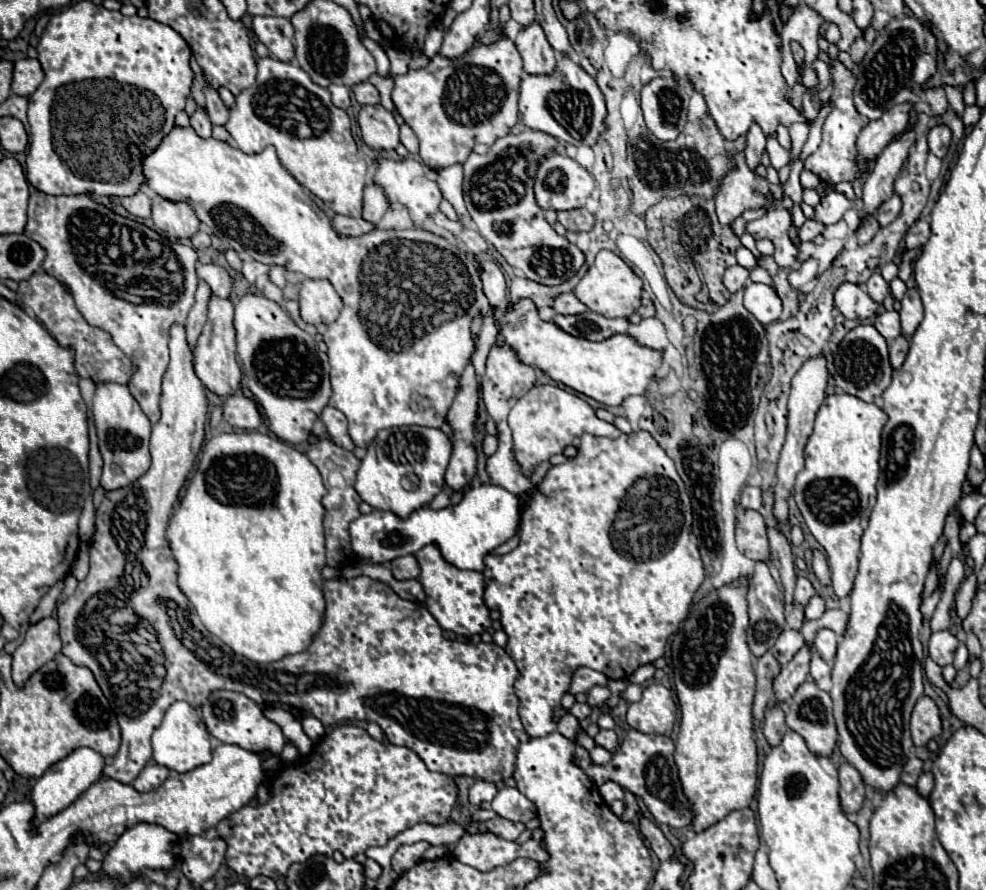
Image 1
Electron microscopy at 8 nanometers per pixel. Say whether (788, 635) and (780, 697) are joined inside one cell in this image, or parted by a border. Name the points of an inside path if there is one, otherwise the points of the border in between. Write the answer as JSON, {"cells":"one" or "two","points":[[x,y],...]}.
{"cells":"two","points":[[781,667],[788,664],[805,645]]}

